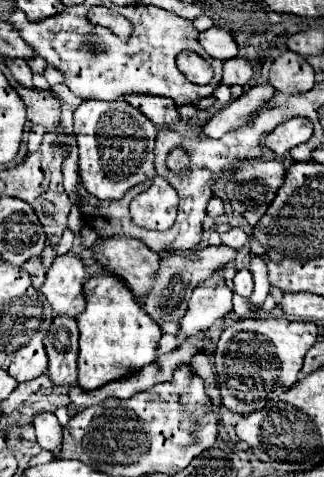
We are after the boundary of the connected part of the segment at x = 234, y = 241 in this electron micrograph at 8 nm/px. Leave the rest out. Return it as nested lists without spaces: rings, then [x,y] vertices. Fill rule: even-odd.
[[[230,228],[228,232],[220,234],[220,238],[222,238],[222,242],[224,242],[226,246],[236,248],[236,250],[248,246],[248,242],[250,242],[250,236],[248,236],[242,228]]]

